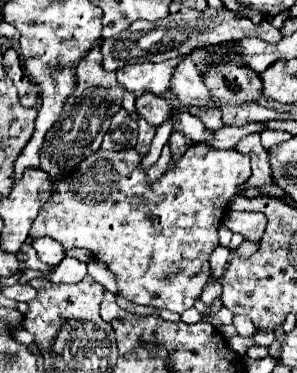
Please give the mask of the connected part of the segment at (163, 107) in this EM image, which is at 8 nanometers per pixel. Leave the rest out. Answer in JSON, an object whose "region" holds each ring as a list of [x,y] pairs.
{"region":[[[145,90],[137,102],[137,112],[141,118],[149,120],[149,124],[155,124],[159,126],[163,120],[169,118],[169,114],[173,112],[173,104],[171,104],[171,98],[163,96],[163,94],[153,94],[149,90]]]}

